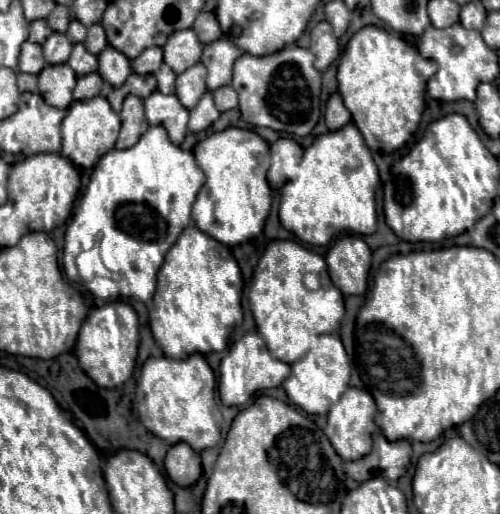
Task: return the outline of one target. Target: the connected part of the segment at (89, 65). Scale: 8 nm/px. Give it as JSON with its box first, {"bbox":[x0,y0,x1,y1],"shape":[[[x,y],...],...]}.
{"bbox":[67,44,97,76],"shape":[[[83,44],[73,46],[73,52],[71,52],[71,58],[67,64],[73,68],[73,72],[77,72],[77,76],[97,72],[97,56],[87,52],[87,48]]]}

